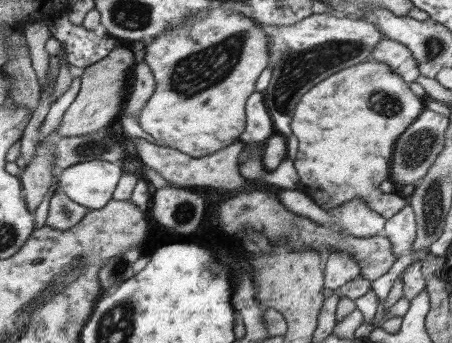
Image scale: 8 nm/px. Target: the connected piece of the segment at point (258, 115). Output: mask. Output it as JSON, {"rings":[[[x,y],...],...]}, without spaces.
{"rings":[[[254,92],[246,100],[247,124],[243,134],[240,136],[242,143],[265,142],[275,133],[271,121],[271,115],[264,103],[264,94]]]}

